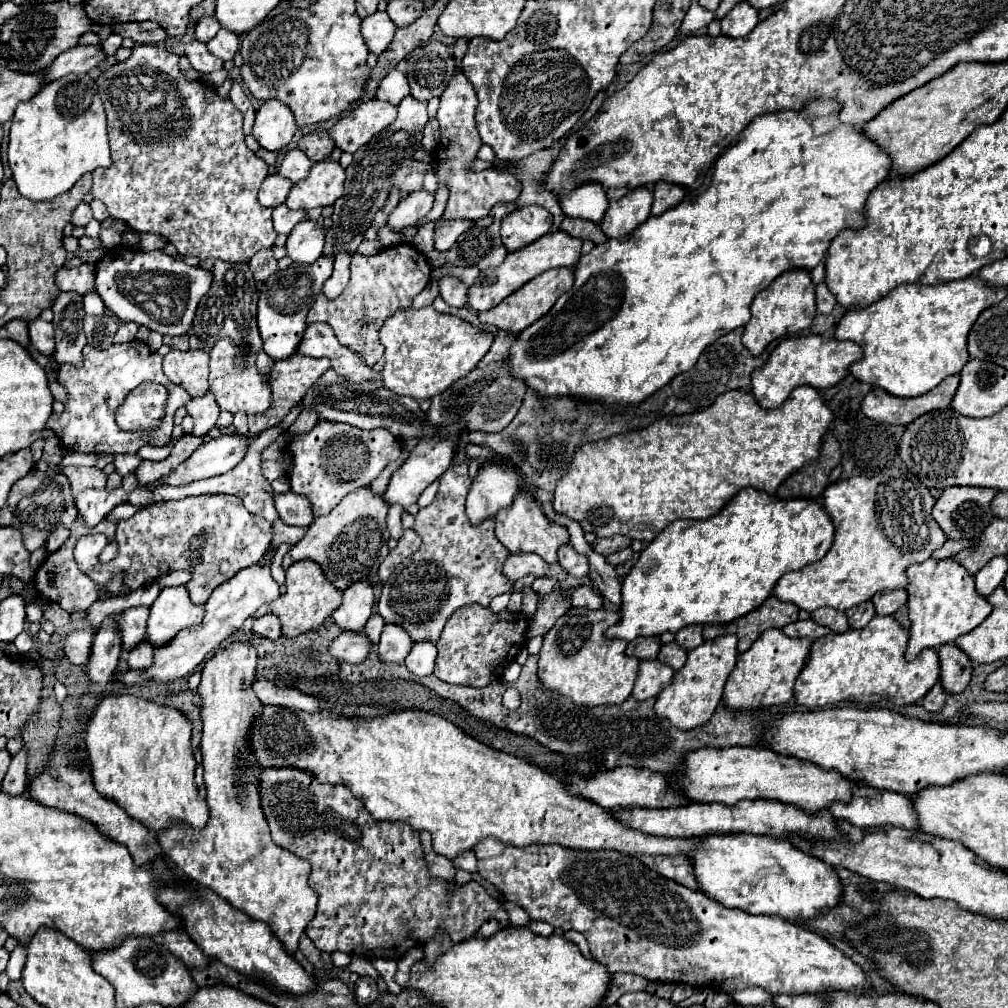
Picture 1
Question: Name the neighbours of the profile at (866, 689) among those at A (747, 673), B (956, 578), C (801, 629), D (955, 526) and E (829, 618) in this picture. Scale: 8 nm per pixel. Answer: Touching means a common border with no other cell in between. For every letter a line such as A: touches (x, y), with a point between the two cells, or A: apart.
A: touches (800, 670)
B: touches (918, 654)
C: touches (822, 636)
D: apart
E: touches (840, 632)

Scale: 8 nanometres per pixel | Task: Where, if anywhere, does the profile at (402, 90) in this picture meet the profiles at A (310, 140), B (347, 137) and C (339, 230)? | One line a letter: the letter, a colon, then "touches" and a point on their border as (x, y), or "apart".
A: apart
B: touches (386, 101)
C: touches (403, 98)

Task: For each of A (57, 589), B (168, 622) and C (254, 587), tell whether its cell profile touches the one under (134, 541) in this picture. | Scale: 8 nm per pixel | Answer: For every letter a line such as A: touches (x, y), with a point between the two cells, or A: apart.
A: touches (109, 582)
B: touches (190, 598)
C: touches (228, 577)

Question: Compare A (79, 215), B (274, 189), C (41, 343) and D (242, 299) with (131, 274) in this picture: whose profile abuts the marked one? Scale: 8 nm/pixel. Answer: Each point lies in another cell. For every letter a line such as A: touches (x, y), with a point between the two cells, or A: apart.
A: apart
B: apart
C: apart
D: touches (210, 282)

